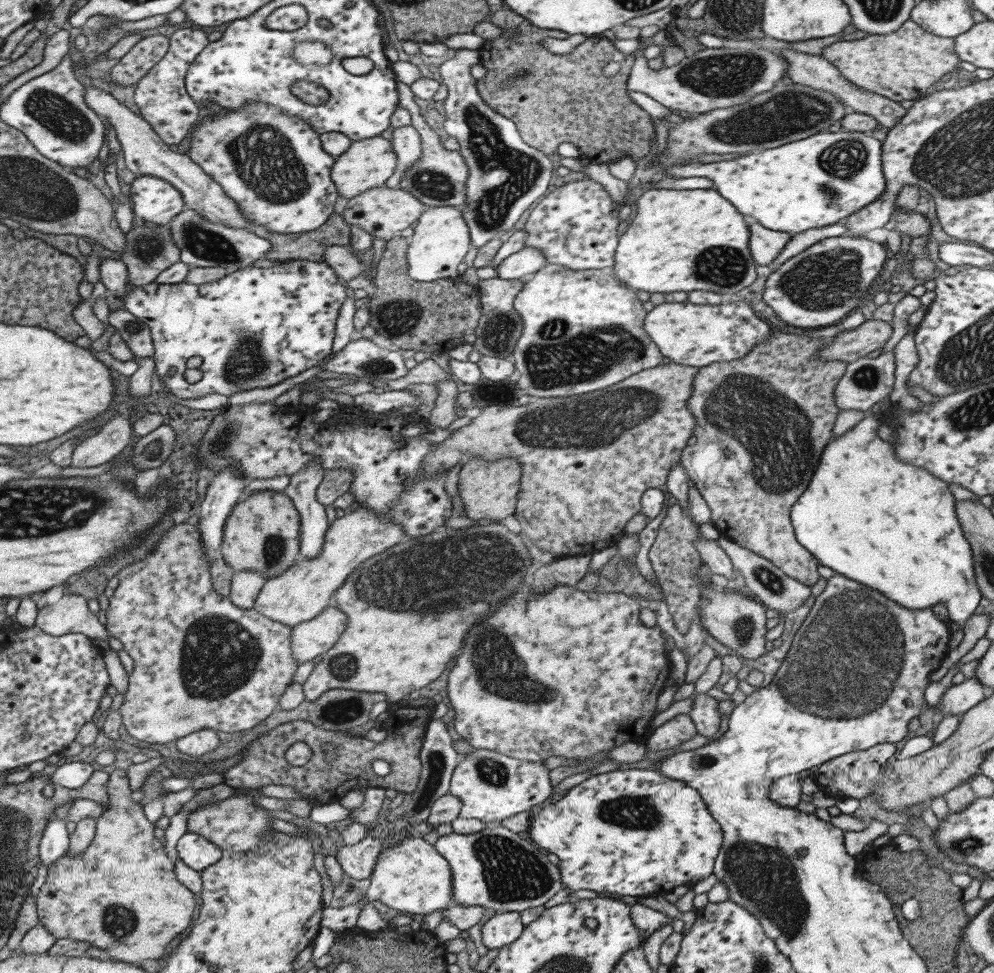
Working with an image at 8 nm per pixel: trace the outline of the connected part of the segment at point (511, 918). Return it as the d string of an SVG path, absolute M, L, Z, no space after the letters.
M496 913L481 927L481 944L489 951L497 950L514 942L522 932L520 914Z

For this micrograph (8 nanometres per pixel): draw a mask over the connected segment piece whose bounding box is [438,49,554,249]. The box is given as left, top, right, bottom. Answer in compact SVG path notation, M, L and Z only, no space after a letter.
M457 49L454 56L443 61L438 68L441 84L447 87L447 96L443 99L443 116L446 118L443 130L457 140L458 153L468 168L467 180L463 186L466 193L461 206L461 218L467 225L471 246L477 249L485 244L485 241L499 238L517 222L533 200L545 192L554 170L548 155L527 146L521 140L516 126L508 118L490 109L478 95L475 80L469 73L469 67L478 62L478 57L477 50Z

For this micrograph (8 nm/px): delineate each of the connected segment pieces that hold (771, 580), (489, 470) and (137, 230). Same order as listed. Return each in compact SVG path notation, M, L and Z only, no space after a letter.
M720 535L715 542L725 552L733 568L738 570L740 582L747 586L747 590L756 595L757 600L764 604L766 608L775 610L778 615L785 615L790 610L795 610L798 606L801 606L809 598L810 587L785 576L779 567L775 567L765 558L753 554L753 551L749 551L737 545L737 542Z
M471 457L458 467L460 470L457 474L457 492L463 503L464 516L474 521L481 518L498 521L513 514L521 478L521 469L515 459L483 461L481 457Z
M133 218L133 224L124 233L123 250L120 250L120 261L126 266L128 283L132 287L149 284L168 266L179 261L179 248L171 238L169 224L158 225Z

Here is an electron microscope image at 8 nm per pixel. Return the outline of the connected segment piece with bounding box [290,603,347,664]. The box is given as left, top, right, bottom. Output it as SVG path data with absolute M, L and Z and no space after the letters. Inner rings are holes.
M331 603L313 618L292 626L292 657L301 664L323 655L337 642L338 636L345 630L345 624L347 618Z

